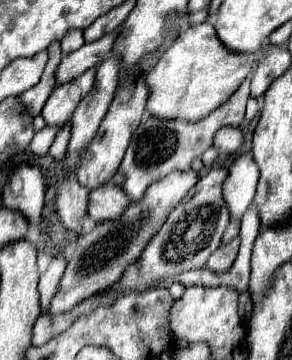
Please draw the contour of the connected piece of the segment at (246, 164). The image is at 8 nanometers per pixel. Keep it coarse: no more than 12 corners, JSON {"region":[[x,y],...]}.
{"region":[[251,153],[227,169],[223,199],[231,219],[253,203],[259,167]]}

